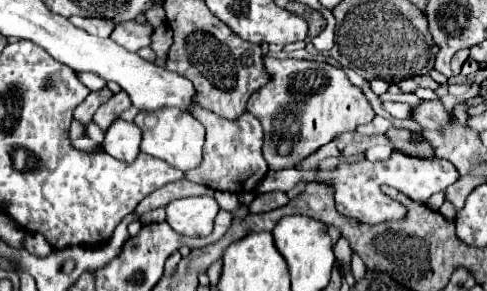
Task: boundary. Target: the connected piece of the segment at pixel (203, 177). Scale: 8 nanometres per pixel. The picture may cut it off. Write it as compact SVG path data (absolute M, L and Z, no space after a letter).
M197 106L193 110L193 116L199 118L199 122L203 122L205 130L207 130L207 140L203 146L203 162L199 168L193 168L189 172L185 172L185 178L197 184L205 184L213 190L227 190L227 192L251 192L257 182L265 176L267 162L261 156L261 146L263 146L263 128L259 124L259 120L245 112L243 116L239 116L237 120L227 120L227 118L219 118L217 114Z

